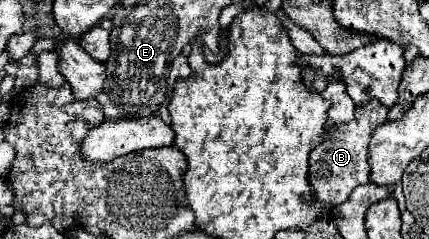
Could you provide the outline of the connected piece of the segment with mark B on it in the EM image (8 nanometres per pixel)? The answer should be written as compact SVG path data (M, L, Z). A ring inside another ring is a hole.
M368 101L356 107L356 117L346 123L330 129L324 135L324 141L310 153L310 185L316 191L316 199L322 201L322 217L328 219L332 211L348 199L354 187L368 183L370 165L368 165L368 143L372 139L372 131L386 121L388 107L380 101Z

